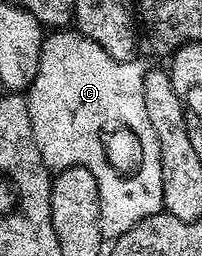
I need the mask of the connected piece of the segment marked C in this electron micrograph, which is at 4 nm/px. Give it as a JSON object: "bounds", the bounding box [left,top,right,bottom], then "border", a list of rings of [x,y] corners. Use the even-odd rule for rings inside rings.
{"bounds":[25,31,164,239],"border":[[[51,31],[43,38],[37,75],[25,93],[33,139],[48,170],[80,165],[93,173],[100,193],[100,227],[107,239],[125,235],[125,231],[137,227],[141,219],[164,212],[161,147],[157,143],[157,131],[153,131],[153,123],[149,123],[149,111],[145,111],[145,65],[140,61],[113,59],[104,47],[81,32]],[[111,117],[127,121],[127,125],[143,137],[143,169],[139,169],[135,181],[119,181],[119,177],[107,169],[103,153],[99,153],[95,129],[99,129],[99,121],[111,121]]]}

